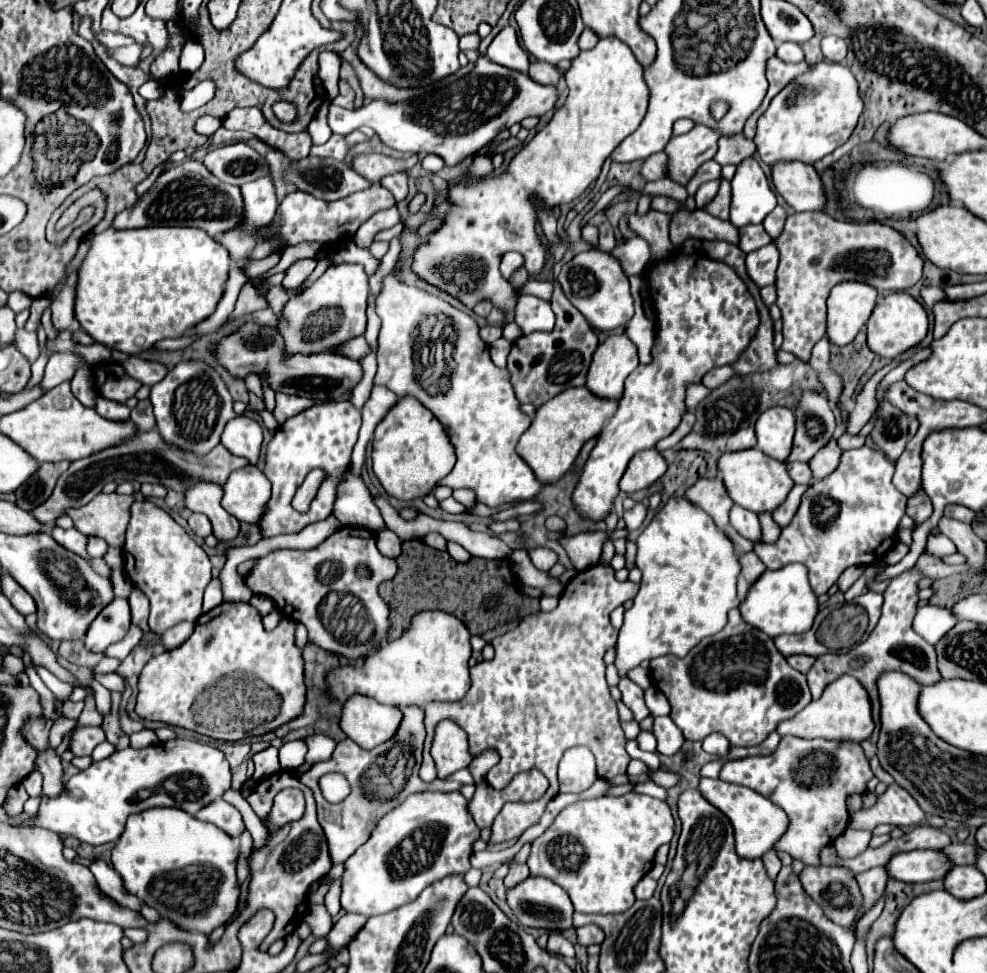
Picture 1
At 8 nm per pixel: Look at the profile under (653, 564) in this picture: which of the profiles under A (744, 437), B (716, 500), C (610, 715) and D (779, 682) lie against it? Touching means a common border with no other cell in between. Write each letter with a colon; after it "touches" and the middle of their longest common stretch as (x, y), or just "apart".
A: apart
B: touches (705, 511)
C: touches (616, 639)
D: touches (699, 642)

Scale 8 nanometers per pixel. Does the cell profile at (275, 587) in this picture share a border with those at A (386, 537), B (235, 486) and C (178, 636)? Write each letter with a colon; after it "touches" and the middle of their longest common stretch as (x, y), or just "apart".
A: touches (380, 551)
B: apart
C: apart

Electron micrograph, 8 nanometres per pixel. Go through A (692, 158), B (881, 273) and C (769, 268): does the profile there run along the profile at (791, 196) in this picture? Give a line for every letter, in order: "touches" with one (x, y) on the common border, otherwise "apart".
A: apart
B: touches (808, 210)
C: apart

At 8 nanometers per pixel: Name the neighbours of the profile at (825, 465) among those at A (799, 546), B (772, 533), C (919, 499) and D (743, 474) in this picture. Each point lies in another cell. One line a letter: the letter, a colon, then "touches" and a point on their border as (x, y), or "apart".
A: touches (833, 472)
B: apart
C: apart
D: apart

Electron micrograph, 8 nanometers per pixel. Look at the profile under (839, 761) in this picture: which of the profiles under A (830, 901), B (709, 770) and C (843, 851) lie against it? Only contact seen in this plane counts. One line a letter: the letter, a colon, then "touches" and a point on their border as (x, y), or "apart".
A: touches (812, 865)
B: touches (721, 768)
C: touches (838, 836)

